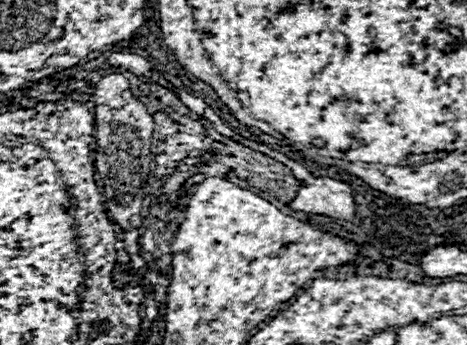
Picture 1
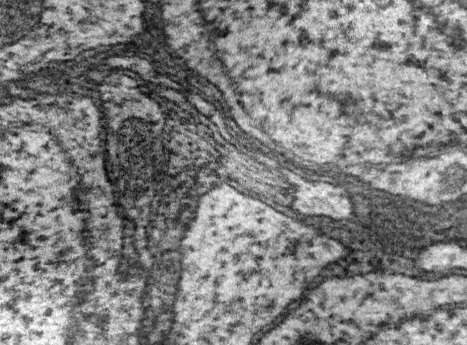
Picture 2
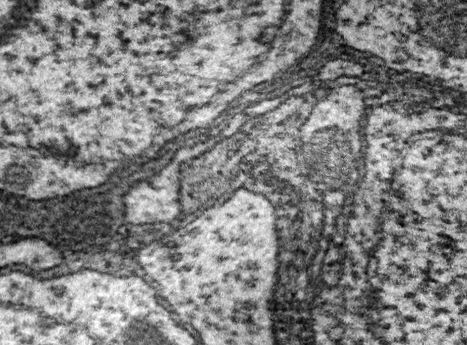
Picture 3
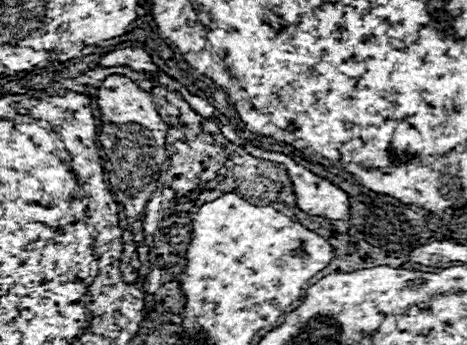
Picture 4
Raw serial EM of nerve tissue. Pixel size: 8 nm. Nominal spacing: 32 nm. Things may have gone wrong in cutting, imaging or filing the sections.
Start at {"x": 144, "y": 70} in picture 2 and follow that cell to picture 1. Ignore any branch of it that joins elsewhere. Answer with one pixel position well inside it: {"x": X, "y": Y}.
{"x": 132, "y": 62}

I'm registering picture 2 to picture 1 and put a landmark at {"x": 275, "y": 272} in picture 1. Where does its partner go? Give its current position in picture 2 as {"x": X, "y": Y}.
{"x": 284, "y": 271}

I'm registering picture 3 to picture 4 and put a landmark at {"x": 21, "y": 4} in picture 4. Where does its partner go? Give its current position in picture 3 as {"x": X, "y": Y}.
{"x": 440, "y": 13}

